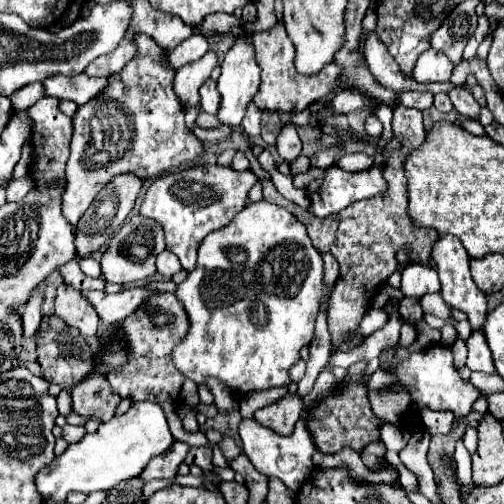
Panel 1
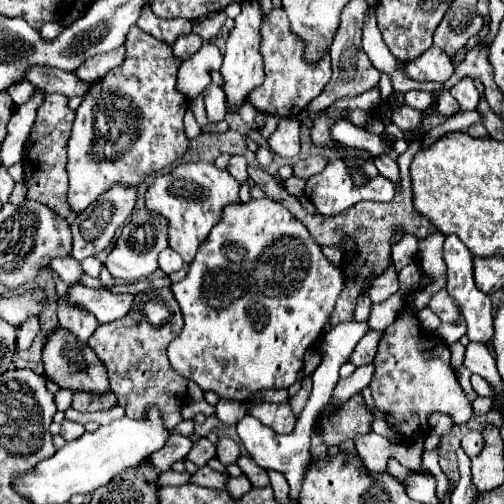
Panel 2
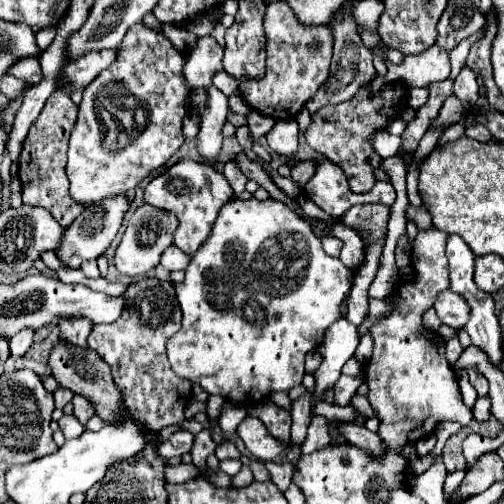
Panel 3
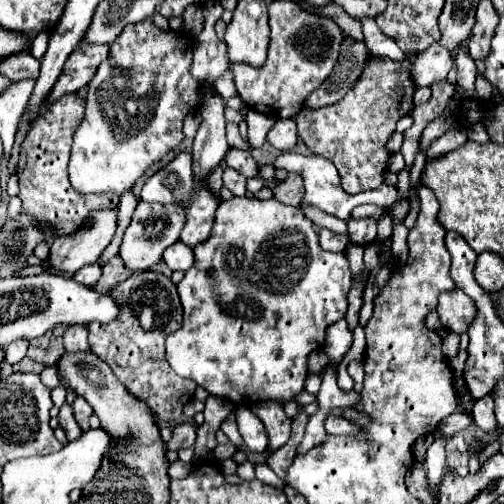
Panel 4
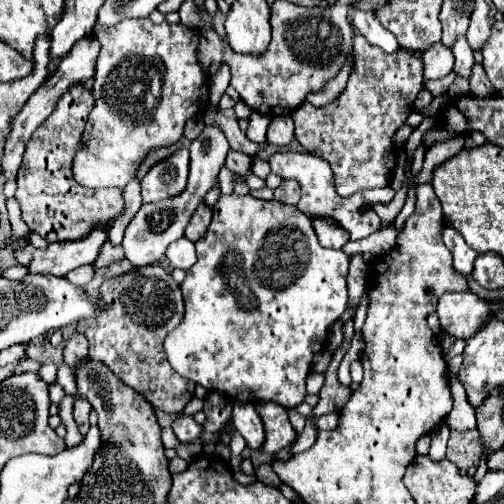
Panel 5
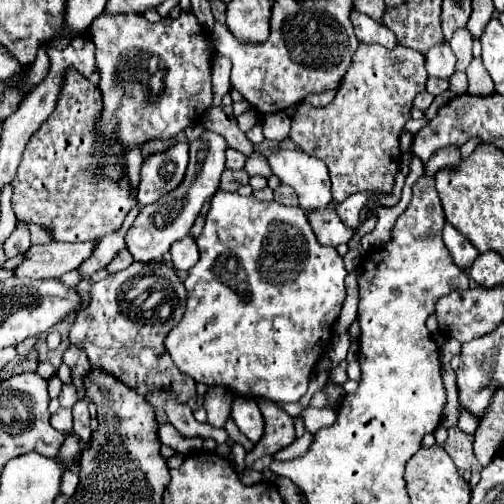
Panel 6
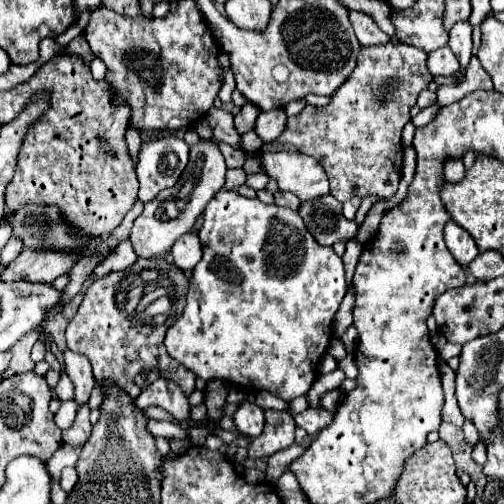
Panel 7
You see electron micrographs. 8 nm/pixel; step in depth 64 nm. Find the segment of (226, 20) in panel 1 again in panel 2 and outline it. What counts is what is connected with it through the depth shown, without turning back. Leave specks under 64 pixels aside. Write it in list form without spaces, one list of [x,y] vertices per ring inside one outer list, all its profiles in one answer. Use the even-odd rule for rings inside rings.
[[[218,12],[218,14],[212,14],[212,16],[206,16],[206,18],[200,18],[196,22],[192,22],[192,32],[198,34],[202,40],[212,40],[216,36],[216,32],[224,26],[224,20],[226,20],[226,14],[224,12]]]

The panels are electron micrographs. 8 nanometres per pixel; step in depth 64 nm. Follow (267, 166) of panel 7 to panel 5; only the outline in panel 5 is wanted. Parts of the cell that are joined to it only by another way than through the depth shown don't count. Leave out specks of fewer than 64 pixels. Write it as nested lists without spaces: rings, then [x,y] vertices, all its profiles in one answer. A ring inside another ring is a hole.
[[[292,150],[274,152],[268,162],[270,162],[274,174],[278,174],[284,180],[296,180],[300,184],[302,196],[300,196],[300,204],[298,206],[300,206],[302,212],[306,212],[308,216],[328,214],[328,216],[336,218],[340,222],[340,226],[348,230],[350,240],[352,241],[370,236],[380,228],[381,224],[381,220],[374,210],[361,215],[360,208],[364,204],[370,204],[370,202],[390,202],[394,198],[394,190],[390,186],[388,188],[376,188],[376,190],[364,190],[364,192],[356,192],[356,194],[352,194],[348,198],[340,198],[336,194],[336,190],[334,190],[332,168],[328,166],[328,162],[318,158],[318,156],[314,156],[314,154],[308,154],[308,152],[292,152]]]

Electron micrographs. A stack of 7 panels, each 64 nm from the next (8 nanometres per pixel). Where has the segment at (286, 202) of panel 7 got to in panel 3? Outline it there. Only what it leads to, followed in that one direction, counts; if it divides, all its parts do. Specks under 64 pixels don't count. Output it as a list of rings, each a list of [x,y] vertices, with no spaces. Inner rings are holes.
[[[306,160],[306,162],[302,162],[300,166],[296,164],[294,168],[292,168],[292,180],[300,186],[300,192],[304,190],[304,184],[306,184],[306,180],[310,180],[310,176],[312,176],[312,172],[314,172],[314,162],[312,160]]]

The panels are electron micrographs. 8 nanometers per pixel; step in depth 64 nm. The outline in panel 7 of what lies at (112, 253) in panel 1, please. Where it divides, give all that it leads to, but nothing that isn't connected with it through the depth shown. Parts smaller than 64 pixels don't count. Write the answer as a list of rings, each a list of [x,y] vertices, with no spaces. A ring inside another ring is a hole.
[[[200,140],[198,144],[194,144],[190,148],[190,162],[188,162],[186,170],[182,172],[180,180],[172,188],[160,192],[160,196],[156,196],[156,200],[146,202],[144,212],[134,220],[134,226],[130,232],[130,242],[134,244],[134,250],[138,252],[138,256],[156,258],[156,256],[168,252],[172,248],[174,240],[178,240],[182,234],[190,232],[196,218],[202,214],[206,204],[212,200],[212,196],[216,196],[216,192],[220,192],[224,188],[224,174],[226,174],[224,156],[220,154],[214,140]]]

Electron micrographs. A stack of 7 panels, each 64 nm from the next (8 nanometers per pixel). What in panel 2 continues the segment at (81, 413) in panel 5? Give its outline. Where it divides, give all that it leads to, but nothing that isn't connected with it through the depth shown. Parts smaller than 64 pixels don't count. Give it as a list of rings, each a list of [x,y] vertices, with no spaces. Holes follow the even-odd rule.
[[[74,392],[72,408],[78,412],[98,412],[98,410],[110,410],[116,406],[116,394],[92,394],[92,392]]]

